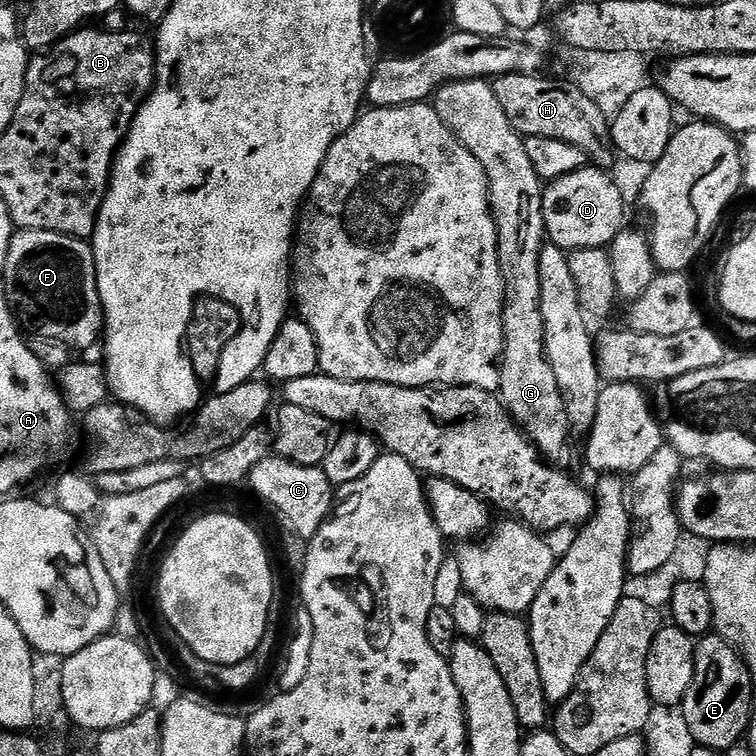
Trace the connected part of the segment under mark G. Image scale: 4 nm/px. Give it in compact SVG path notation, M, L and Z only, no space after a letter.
M455 80L444 84L434 93L434 107L438 118L442 118L444 125L460 139L462 146L466 146L466 150L470 150L470 154L478 158L488 179L488 202L492 206L492 217L496 223L498 258L504 283L504 355L500 361L498 395L505 410L524 431L524 435L540 449L545 460L557 466L563 465L563 460L568 456L570 429L566 406L562 406L562 394L558 390L558 382L554 378L554 370L550 366L544 345L538 282L538 262L546 243L542 210L545 185L534 170L534 162L530 162L530 154L526 154L525 137L516 132L510 118L506 118L506 110L502 110L502 105L498 103L498 94L494 94L488 80Z

